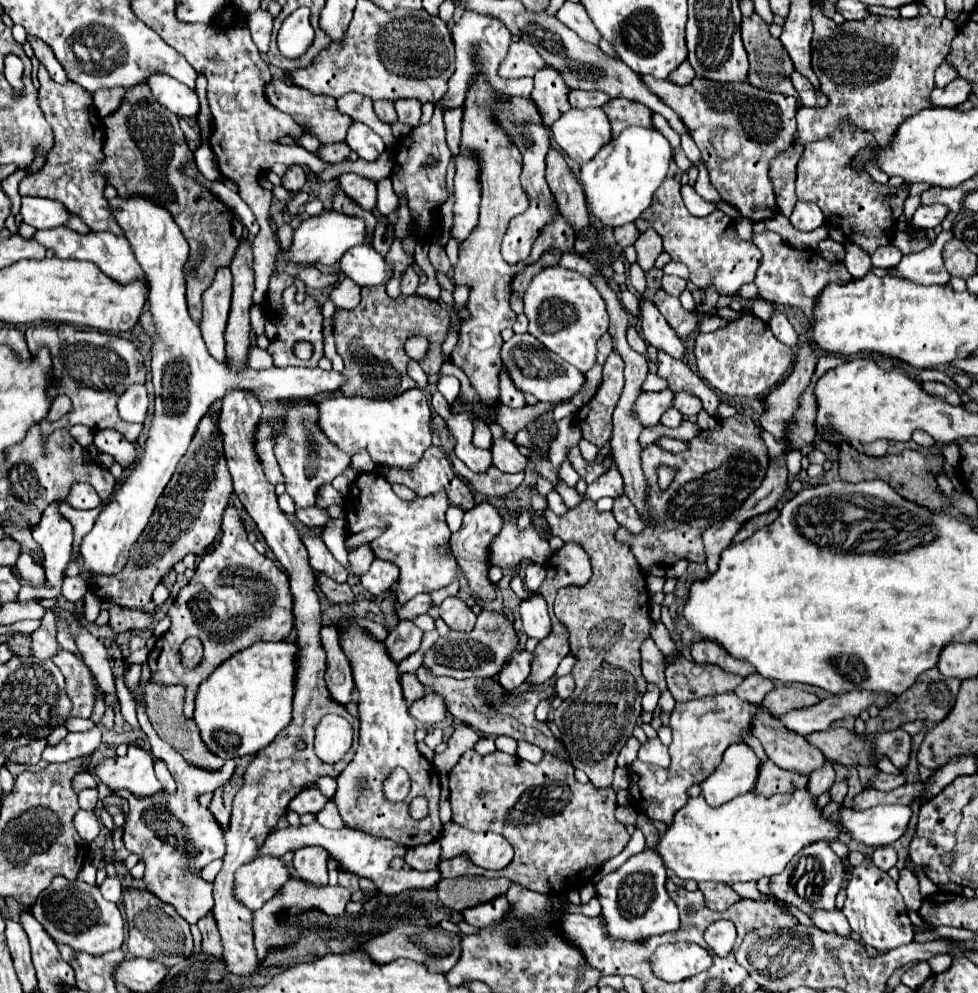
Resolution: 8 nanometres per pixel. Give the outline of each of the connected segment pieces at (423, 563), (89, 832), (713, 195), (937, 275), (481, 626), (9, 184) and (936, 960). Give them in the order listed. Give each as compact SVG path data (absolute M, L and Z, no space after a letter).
M365 473L353 481L349 493L351 495L345 503L349 533L359 533L369 527L387 527L387 531L377 537L371 547L375 551L375 557L389 559L399 567L399 605L405 605L417 593L437 591L453 583L457 561L453 557L437 557L433 551L433 543L437 543L437 539L451 537L445 521L445 511L449 507L449 497L445 491L437 491L435 495L427 497L415 497L413 501L403 501L393 493L385 477L379 473Z
M79 811L79 813L75 815L73 823L75 823L79 835L81 835L87 843L91 843L91 841L97 837L97 831L93 831L93 811Z
M703 163L697 165L699 167L699 177L697 177L697 183L695 183L695 191L705 199L705 201L711 201L711 203L721 203L721 195L717 193L717 189L709 183L709 175L707 175L707 169Z
M943 231L937 235L937 241L919 251L919 253L911 253L911 255L903 255L901 263L897 263L893 269L887 269L889 275L897 277L897 279L907 279L913 281L915 285L945 285L949 283L949 273L943 267L941 261L941 251L943 245L953 237L951 231Z
M487 609L481 611L477 617L475 629L471 633L459 633L451 631L449 637L439 637L437 645L431 647L425 653L423 665L433 675L449 675L455 679L467 679L467 677L493 677L501 671L503 663L509 659L511 651L517 645L517 631L511 623L507 623L501 615L491 613Z
M33 161L33 169L17 169L5 181L1 181L1 187L9 195L11 205L13 205L11 215L17 215L19 207L21 207L21 195L19 195L19 183L21 183L21 179L27 177L27 175L33 175L35 171L39 171L39 167L41 167L41 161Z
M937 955L937 957L931 957L927 963L929 963L931 971L937 975L937 973L949 969L949 965L951 965L951 955Z

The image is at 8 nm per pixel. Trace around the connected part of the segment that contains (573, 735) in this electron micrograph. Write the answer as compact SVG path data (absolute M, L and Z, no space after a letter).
M585 499L565 517L555 517L553 511L545 511L545 517L551 527L551 535L561 537L565 543L581 545L593 565L593 575L587 585L565 587L557 593L557 599L555 599L555 615L569 631L571 653L575 655L575 665L571 673L577 685L573 695L565 699L559 709L555 709L555 725L561 731L561 741L571 757L573 767L585 771L589 781L595 787L611 787L613 771L617 767L615 759L621 747L625 745L625 741L633 735L637 717L641 715L641 699L647 691L647 681L641 673L639 649L641 649L641 643L651 637L649 635L649 629L653 625L649 615L651 595L645 583L645 573L641 571L629 545L619 543L613 535L619 529L613 513L599 513L595 509L595 503Z

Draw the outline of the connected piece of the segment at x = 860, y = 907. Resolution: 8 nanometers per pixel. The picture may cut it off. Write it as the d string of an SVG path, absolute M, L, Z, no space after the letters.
M869 857L859 867L855 867L853 879L847 887L847 901L841 911L861 941L869 947L875 947L879 953L887 953L913 941L915 927L907 915L907 907L897 889L897 883L885 871L877 869Z

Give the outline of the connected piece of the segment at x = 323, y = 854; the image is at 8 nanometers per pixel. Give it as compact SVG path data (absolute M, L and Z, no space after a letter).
M299 847L295 849L293 867L297 875L313 885L327 885L327 849L323 847Z

